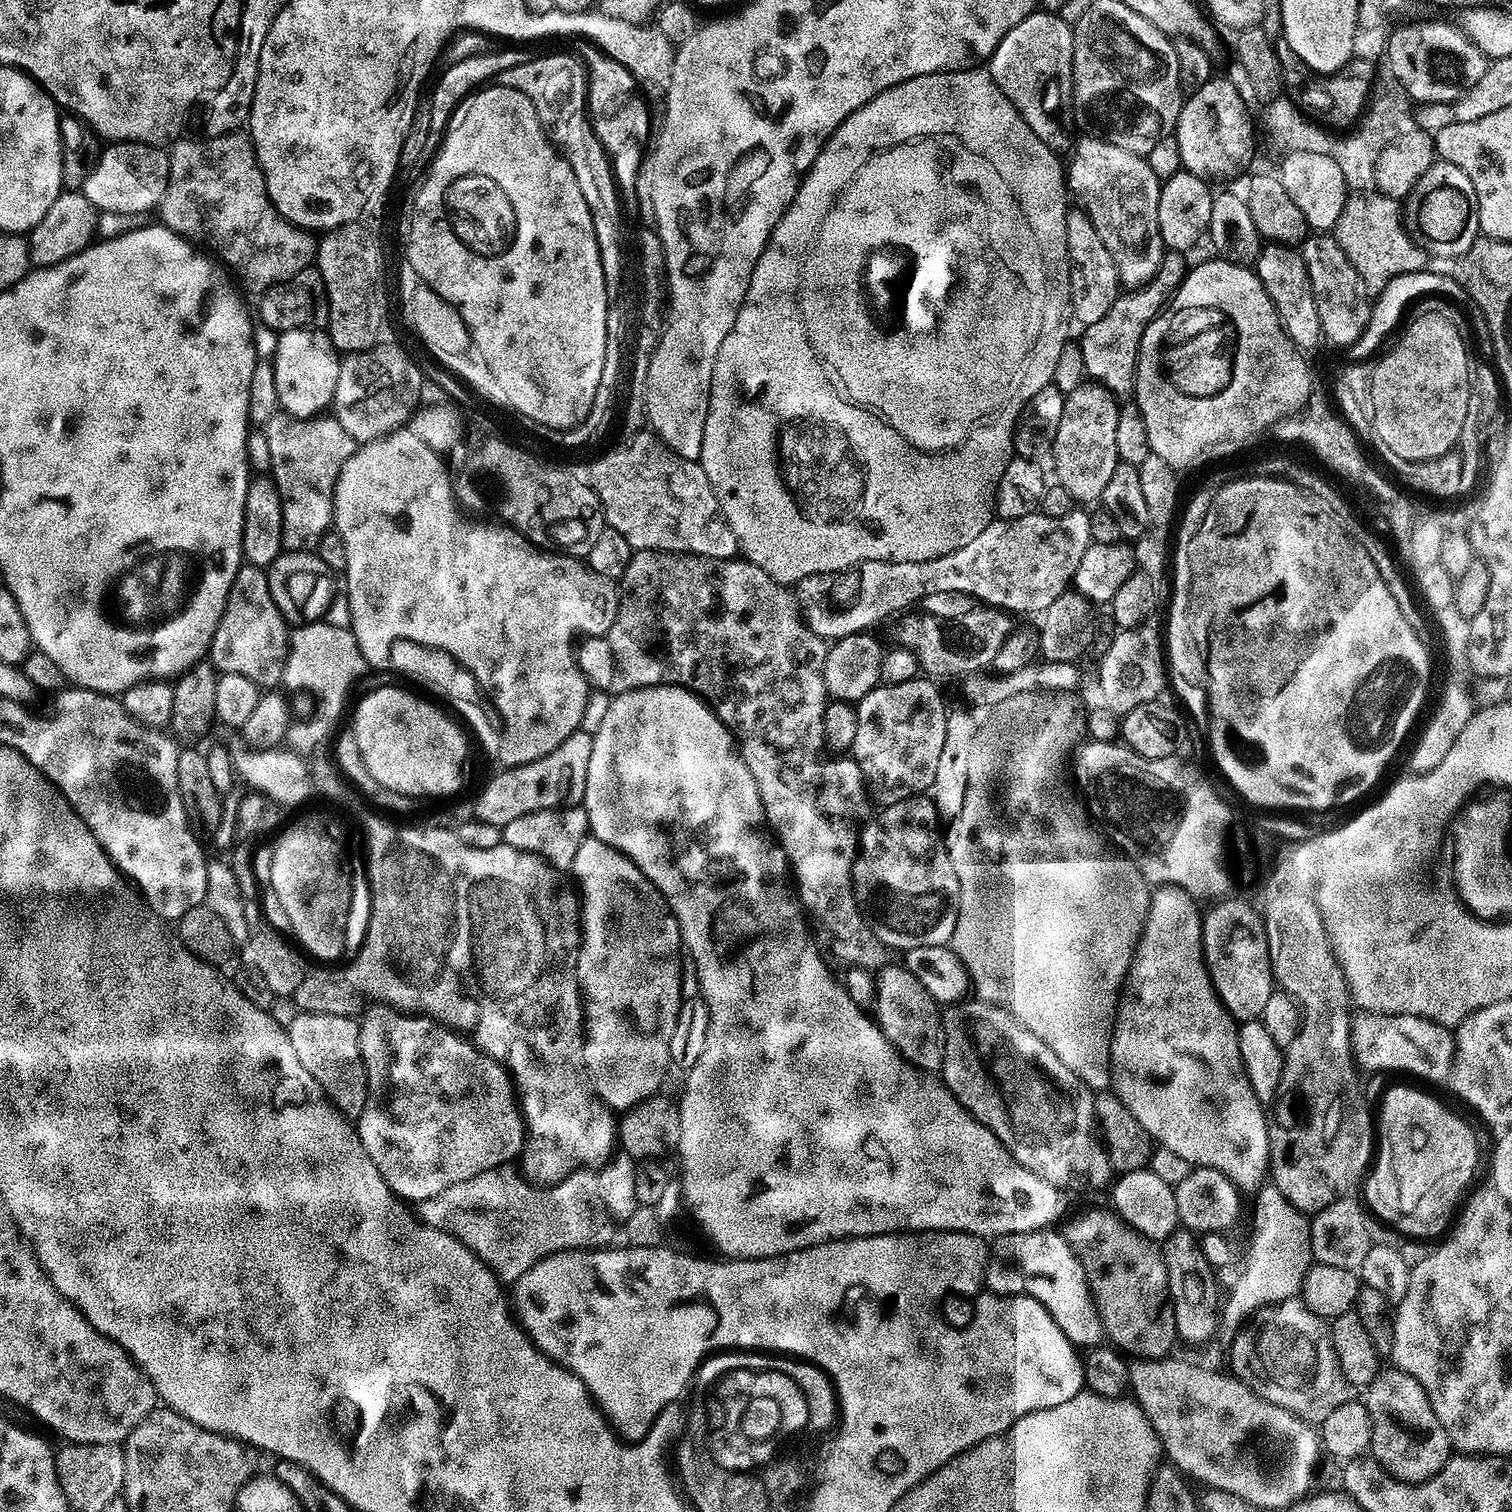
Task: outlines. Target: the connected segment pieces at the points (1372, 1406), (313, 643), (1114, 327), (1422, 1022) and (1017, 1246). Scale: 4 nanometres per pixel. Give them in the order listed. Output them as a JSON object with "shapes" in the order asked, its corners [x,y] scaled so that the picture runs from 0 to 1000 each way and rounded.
{"shapes":[[[[923,903],[916,904],[904,917],[901,925],[906,935],[907,965],[911,966],[920,976],[933,981],[944,979],[959,962],[959,956],[951,935],[946,930],[946,925],[933,909]]],[[[207,411],[194,415],[190,424],[187,454],[199,455],[209,462],[206,477],[204,479],[196,478],[190,482],[190,494],[199,499],[204,499],[204,497],[208,497],[211,492],[216,491],[217,486],[218,489],[223,483],[222,478],[230,466],[230,460],[232,459],[233,454],[237,451],[238,446],[242,444],[239,430],[237,430],[237,425],[232,415],[228,413],[227,415],[225,413],[217,412]]],[[[771,166],[770,173],[764,183],[759,188],[751,192],[743,192],[739,195],[736,202],[726,213],[716,218],[713,229],[715,231],[718,247],[728,257],[733,257],[736,263],[743,263],[751,256],[751,234],[754,231],[754,222],[757,215],[765,209],[772,196],[783,184],[784,179],[784,170],[780,167]]],[[[911,669],[897,671],[894,675],[894,697],[900,707],[908,706],[910,709],[932,709],[942,714],[957,715],[960,708],[960,700],[963,698],[963,689],[961,681],[954,680],[937,672],[917,672]]],[[[698,813],[687,815],[669,815],[658,818],[655,821],[653,835],[651,840],[651,848],[653,854],[663,857],[681,857],[684,858],[700,874],[700,880],[705,882],[708,888],[712,892],[722,893],[731,886],[730,878],[725,862],[722,860],[722,851],[720,849],[720,843],[717,842],[717,835],[712,830],[712,826],[706,821],[706,817],[698,815]]]]}

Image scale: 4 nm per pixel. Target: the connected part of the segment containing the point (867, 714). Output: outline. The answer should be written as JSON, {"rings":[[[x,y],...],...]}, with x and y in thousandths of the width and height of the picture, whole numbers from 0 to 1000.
{"rings":[[[606,448],[593,452],[583,451],[565,466],[567,483],[565,485],[562,497],[570,509],[576,528],[579,531],[580,529],[580,532],[587,533],[613,524],[616,517],[620,514],[620,506],[625,493],[628,469],[624,467],[624,460],[619,454],[620,450],[616,448]]]}

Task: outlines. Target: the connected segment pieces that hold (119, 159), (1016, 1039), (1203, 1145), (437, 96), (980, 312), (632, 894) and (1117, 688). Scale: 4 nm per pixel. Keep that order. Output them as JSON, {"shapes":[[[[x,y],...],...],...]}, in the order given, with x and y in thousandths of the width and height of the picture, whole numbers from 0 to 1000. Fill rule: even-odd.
{"shapes":[[[[74,94],[67,100],[66,106],[60,112],[54,125],[56,130],[66,140],[98,142],[105,138],[111,125],[112,101],[103,95]]],[[[638,660],[626,665],[622,673],[622,683],[624,699],[622,702],[621,714],[630,726],[645,741],[649,742],[649,745],[655,747],[679,774],[687,776],[687,779],[692,779],[692,782],[702,787],[725,786],[736,780],[733,763],[724,751],[726,743],[723,720],[719,720],[706,705],[702,705],[700,697],[697,697],[687,684],[681,684],[665,667],[647,660]]],[[[767,586],[762,590],[762,599],[759,601],[759,609],[757,611],[757,617],[754,619],[754,623],[751,626],[751,632],[749,634],[749,638],[746,642],[746,646],[743,648],[743,652],[741,657],[741,666],[738,668],[738,676],[735,681],[735,716],[735,722],[755,742],[755,745],[767,759],[776,761],[781,766],[784,766],[792,772],[802,772],[808,776],[811,776],[817,782],[818,786],[823,789],[830,789],[834,784],[835,780],[839,776],[839,771],[839,747],[840,741],[836,739],[837,733],[831,728],[825,714],[823,710],[823,706],[819,697],[819,677],[815,671],[811,669],[810,664],[804,659],[804,655],[802,654],[802,649],[799,646],[799,641],[796,638],[796,624],[795,623],[794,601],[791,601],[792,596],[786,590],[774,586]]],[[[323,33],[319,36],[314,36],[312,38],[307,38],[305,41],[296,43],[293,46],[284,65],[284,73],[283,74],[283,87],[275,104],[278,112],[282,112],[286,104],[290,101],[294,89],[298,83],[298,79],[304,70],[319,56],[327,52],[329,48],[338,44],[344,44],[351,39],[351,35],[347,33]]],[[[644,44],[644,44],[642,44],[642,45],[637,45],[637,46],[636,46],[636,47],[635,47],[635,48],[618,48],[618,48],[618,48],[618,49],[610,49],[610,50],[609,50],[609,50],[608,50],[608,51],[607,51],[607,52],[602,52],[602,52],[601,52],[601,53],[600,53],[600,54],[599,54],[599,54],[594,54],[594,57],[589,57],[589,58],[588,58],[588,58],[587,58],[587,59],[586,59],[586,60],[583,60],[583,60],[583,60],[583,61],[581,61],[581,62],[581,62],[581,62],[580,62],[580,63],[579,63],[579,63],[579,63],[579,64],[578,64],[578,65],[575,65],[575,67],[573,67],[573,70],[570,70],[570,71],[569,71],[569,71],[568,71],[568,72],[567,72],[567,73],[565,73],[565,75],[562,75],[562,78],[560,78],[560,79],[559,79],[559,79],[558,79],[558,81],[556,81],[556,81],[556,81],[556,83],[555,83],[555,83],[554,83],[554,84],[553,84],[553,86],[552,86],[552,88],[552,88],[552,89],[552,89],[552,89],[553,89],[553,90],[554,90],[554,91],[554,91],[554,91],[557,91],[557,97],[558,97],[558,97],[558,97],[558,98],[559,98],[559,97],[560,97],[560,97],[560,97],[560,96],[561,96],[561,95],[566,95],[566,106],[565,106],[565,107],[564,107],[564,109],[565,109],[565,110],[566,110],[566,122],[561,122],[561,127],[556,127],[556,138],[550,138],[550,143],[545,143],[545,148],[540,148],[540,154],[539,154],[539,155],[538,155],[538,157],[538,157],[538,159],[537,159],[537,160],[536,160],[536,161],[536,161],[536,161],[532,161],[532,163],[532,163],[532,164],[526,164],[526,145],[526,145],[526,144],[519,144],[519,145],[519,145],[519,153],[511,153],[511,155],[512,155],[512,155],[513,155],[513,156],[513,156],[513,157],[515,157],[515,159],[524,159],[524,164],[520,164],[520,161],[513,161],[513,164],[507,164],[507,163],[507,163],[507,164],[505,164],[505,165],[505,165],[505,165],[504,165],[504,168],[503,168],[503,169],[503,169],[503,170],[503,170],[503,171],[503,171],[503,173],[502,173],[502,173],[501,173],[501,176],[499,176],[499,181],[496,181],[496,192],[493,192],[493,197],[493,197],[493,198],[492,198],[492,199],[491,199],[491,200],[491,200],[491,202],[490,202],[490,203],[489,203],[489,204],[489,204],[489,205],[488,205],[488,210],[485,210],[485,216],[485,216],[485,216],[484,216],[484,218],[483,218],[483,218],[483,218],[483,221],[480,221],[480,224],[479,224],[479,225],[479,225],[479,226],[478,226],[478,226],[478,226],[478,229],[477,229],[477,230],[476,230],[476,231],[475,231],[475,237],[474,237],[474,237],[474,237],[474,239],[473,239],[473,239],[472,239],[472,247],[472,247],[472,248],[471,248],[471,252],[470,252],[470,253],[470,253],[470,266],[469,266],[469,267],[468,267],[468,273],[468,273],[468,274],[467,274],[467,282],[466,282],[466,282],[466,282],[466,286],[465,286],[465,287],[464,287],[464,300],[464,300],[464,301],[463,301],[463,304],[462,304],[462,305],[463,305],[463,307],[464,307],[464,308],[464,308],[464,309],[466,309],[466,310],[466,310],[466,311],[467,311],[467,316],[470,316],[470,319],[470,319],[470,319],[471,319],[471,321],[472,321],[472,321],[472,321],[472,327],[473,327],[473,327],[474,327],[474,329],[474,329],[474,329],[475,329],[475,335],[476,335],[476,335],[476,335],[476,339],[477,339],[477,340],[478,340],[478,341],[478,341],[478,341],[479,341],[479,345],[479,345],[479,345],[480,345],[480,346],[481,346],[481,347],[482,347],[482,348],[483,348],[483,351],[485,351],[485,353],[486,353],[486,354],[487,354],[487,357],[487,357],[487,358],[488,358],[488,358],[489,358],[489,360],[489,360],[489,365],[490,365],[490,366],[491,366],[491,367],[492,367],[492,368],[493,368],[493,368],[493,368],[493,370],[494,370],[494,370],[495,370],[495,371],[495,371],[495,372],[497,372],[497,373],[500,373],[500,374],[501,374],[501,374],[501,374],[501,375],[502,375],[502,376],[503,376],[503,376],[504,376],[504,377],[507,377],[507,380],[509,380],[509,380],[510,380],[510,381],[511,381],[511,382],[512,382],[512,382],[513,382],[513,384],[513,384],[513,384],[514,384],[514,385],[515,385],[515,386],[516,386],[516,386],[518,386],[518,387],[519,387],[519,388],[526,388],[526,387],[528,387],[528,386],[529,386],[529,384],[530,384],[530,384],[532,384],[532,383],[532,383],[532,382],[534,382],[534,382],[534,382],[534,381],[540,381],[540,380],[541,380],[541,380],[542,380],[542,378],[549,378],[549,379],[551,379],[551,378],[557,378],[557,378],[559,378],[559,377],[563,377],[563,376],[564,376],[564,376],[565,376],[565,375],[566,375],[566,374],[567,374],[567,373],[569,373],[569,372],[570,372],[570,372],[571,372],[571,371],[571,371],[571,370],[588,370],[588,371],[589,371],[589,372],[612,372],[612,371],[613,371],[613,370],[614,370],[614,370],[615,370],[615,369],[620,369],[620,368],[621,368],[621,368],[622,368],[622,367],[623,367],[623,366],[628,366],[628,366],[629,366],[629,365],[630,365],[630,364],[631,364],[631,364],[634,364],[634,363],[634,363],[634,362],[636,362],[636,362],[636,362],[636,361],[639,361],[639,358],[644,358],[644,356],[647,356],[647,353],[649,353],[649,351],[652,351],[652,348],[653,348],[653,347],[653,347],[653,347],[655,347],[655,346],[656,346],[656,345],[657,345],[657,343],[657,343],[657,334],[658,334],[658,333],[659,333],[659,322],[659,322],[659,321],[660,321],[660,319],[661,319],[661,318],[661,318],[661,314],[662,314],[662,313],[663,313],[663,312],[664,312],[664,312],[665,312],[665,311],[665,311],[665,308],[666,308],[666,308],[667,308],[667,306],[667,306],[667,306],[669,306],[669,304],[670,304],[670,304],[671,304],[671,300],[670,300],[670,298],[669,298],[669,286],[670,286],[670,285],[671,285],[671,284],[671,284],[671,283],[672,283],[672,278],[673,278],[673,277],[673,277],[673,276],[674,276],[674,275],[675,275],[675,272],[675,272],[675,272],[676,272],[676,271],[677,271],[677,269],[678,269],[678,269],[679,269],[679,266],[681,266],[681,263],[684,263],[684,261],[687,261],[687,258],[689,258],[689,255],[692,255],[692,255],[692,255],[692,254],[695,254],[695,253],[696,253],[696,251],[696,251],[696,250],[697,250],[697,243],[698,243],[698,242],[698,242],[698,241],[699,241],[699,240],[700,240],[700,237],[700,237],[700,236],[702,236],[702,233],[702,233],[702,231],[704,231],[704,230],[704,230],[704,229],[705,229],[705,226],[706,226],[706,225],[704,225],[704,224],[705,224],[705,224],[706,224],[706,222],[706,222],[706,213],[707,213],[707,214],[708,214],[708,207],[708,207],[708,198],[708,198],[708,189],[708,189],[708,188],[709,188],[709,186],[708,186],[708,185],[708,185],[708,173],[707,173],[707,171],[706,171],[706,161],[706,161],[706,160],[705,160],[705,149],[706,149],[706,149],[706,149],[706,144],[707,144],[707,142],[708,142],[708,137],[707,137],[707,138],[706,138],[706,132],[707,132],[707,135],[708,135],[708,130],[707,130],[707,128],[706,128],[706,127],[706,127],[706,126],[705,126],[705,111],[704,111],[704,109],[704,109],[704,108],[703,108],[703,108],[702,108],[702,106],[702,106],[702,104],[701,104],[701,103],[700,103],[700,103],[699,103],[699,101],[698,101],[698,101],[696,101],[696,100],[695,100],[695,99],[694,99],[694,97],[692,97],[692,94],[689,94],[689,91],[687,91],[687,89],[684,89],[684,86],[681,86],[681,83],[679,83],[679,81],[678,81],[678,80],[677,80],[677,79],[677,79],[677,78],[676,78],[676,75],[673,75],[673,73],[671,73],[671,70],[670,70],[670,69],[669,69],[669,68],[669,68],[669,67],[668,67],[668,65],[665,65],[665,62],[663,62],[663,60],[660,60],[660,57],[659,57],[659,56],[659,56],[659,55],[657,55],[657,54],[656,54],[656,50],[655,50],[655,49],[654,49],[654,48],[653,48],[653,47],[652,47],[652,46],[651,46],[651,46],[651,46],[651,45],[650,45],[650,44],[648,44],[648,44]],[[571,90],[575,90],[575,93],[574,93],[574,95],[575,95],[575,97],[573,97],[573,93],[571,93]],[[596,91],[597,91],[597,91],[598,91],[598,95],[593,95],[593,101],[582,101],[582,98],[578,98],[578,97],[582,97],[582,95],[583,95],[583,94],[587,94],[587,95],[589,95],[589,95],[589,95],[589,94],[591,94],[591,93],[595,93],[595,91],[596,91]],[[582,164],[583,164],[583,165],[586,165],[586,164],[587,164],[587,165],[589,165],[589,167],[582,167],[582,168],[581,168],[581,169],[590,169],[590,168],[591,168],[591,169],[597,169],[597,173],[595,173],[595,172],[594,172],[594,175],[591,175],[591,177],[589,177],[589,180],[586,180],[586,181],[581,181],[581,179],[582,179],[582,177],[581,177],[581,173],[583,173],[583,172],[585,172],[585,171],[578,171],[578,169],[579,169],[579,168],[575,168],[575,167],[579,167],[579,165],[582,165]]],[[[389,552],[385,560],[382,560],[377,577],[381,579],[380,584],[385,599],[385,621],[381,637],[381,646],[384,647],[385,659],[388,662],[385,706],[396,729],[397,728],[405,733],[415,734],[437,722],[437,716],[444,704],[443,686],[446,684],[446,676],[448,676],[451,663],[450,610],[447,609],[441,595],[428,582],[425,575],[422,575],[419,569],[395,553]]],[[[757,411],[749,415],[741,415],[739,421],[733,426],[730,435],[728,437],[728,458],[730,460],[729,465],[735,471],[743,472],[750,470],[750,467],[755,467],[761,463],[767,463],[771,450],[771,432],[769,425],[768,416],[764,415],[762,411]]]]}

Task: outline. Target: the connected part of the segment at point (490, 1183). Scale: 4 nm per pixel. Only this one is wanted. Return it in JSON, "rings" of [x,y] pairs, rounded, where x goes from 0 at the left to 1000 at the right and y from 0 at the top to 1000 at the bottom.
{"rings":[[[334,771],[327,772],[327,774],[321,774],[319,776],[313,776],[313,779],[308,779],[308,782],[303,782],[303,784],[298,784],[298,787],[292,787],[292,790],[290,790],[284,794],[278,794],[276,796],[276,804],[281,810],[287,811],[290,813],[292,813],[295,816],[298,816],[300,819],[305,820],[311,827],[316,832],[319,832],[319,835],[321,835],[321,837],[325,840],[329,846],[334,850],[341,850],[343,845],[345,845],[345,843],[348,843],[348,840],[351,840],[351,837],[353,837],[358,832],[361,832],[367,828],[380,828],[382,827],[396,827],[400,824],[404,823],[405,820],[407,817],[408,808],[405,806],[404,802],[399,795],[398,795],[397,788],[396,788],[396,778],[391,772],[384,771],[380,774],[376,776],[373,780],[368,781],[368,783],[362,784],[355,784],[346,774],[342,774],[341,772]]]}

